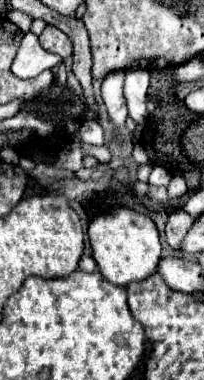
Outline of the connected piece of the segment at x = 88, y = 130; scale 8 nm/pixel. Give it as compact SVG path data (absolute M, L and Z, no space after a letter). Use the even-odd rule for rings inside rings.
M84 121L80 127L80 141L86 145L104 145L104 131L96 121Z

